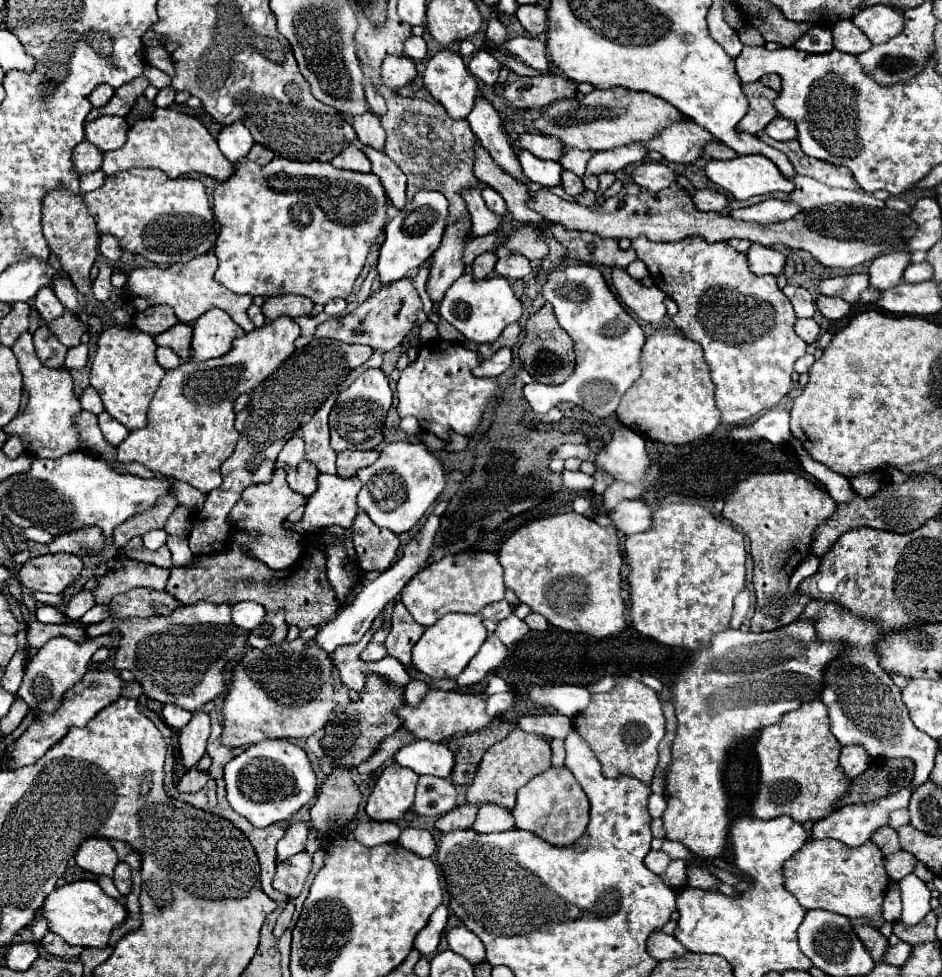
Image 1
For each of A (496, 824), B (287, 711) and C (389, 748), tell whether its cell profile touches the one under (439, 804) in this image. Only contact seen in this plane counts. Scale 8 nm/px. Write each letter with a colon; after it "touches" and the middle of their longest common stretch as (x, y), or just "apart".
A: apart
B: apart
C: apart

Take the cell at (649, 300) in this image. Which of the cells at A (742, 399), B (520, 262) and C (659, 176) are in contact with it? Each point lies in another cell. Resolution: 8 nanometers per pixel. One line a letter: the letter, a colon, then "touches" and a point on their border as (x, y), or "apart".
A: touches (661, 290)
B: apart
C: apart

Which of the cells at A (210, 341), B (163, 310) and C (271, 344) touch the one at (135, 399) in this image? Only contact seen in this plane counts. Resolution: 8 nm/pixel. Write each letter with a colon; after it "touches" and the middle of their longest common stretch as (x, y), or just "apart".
A: apart
B: touches (143, 331)
C: touches (150, 403)

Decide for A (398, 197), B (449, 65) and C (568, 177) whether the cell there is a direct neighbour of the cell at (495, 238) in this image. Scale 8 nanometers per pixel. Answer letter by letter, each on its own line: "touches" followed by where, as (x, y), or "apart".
A: apart
B: apart
C: apart

